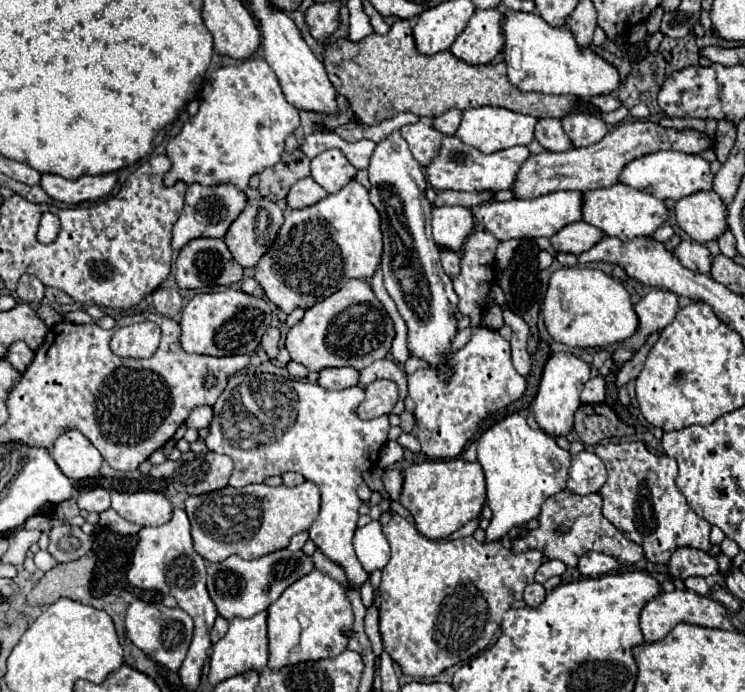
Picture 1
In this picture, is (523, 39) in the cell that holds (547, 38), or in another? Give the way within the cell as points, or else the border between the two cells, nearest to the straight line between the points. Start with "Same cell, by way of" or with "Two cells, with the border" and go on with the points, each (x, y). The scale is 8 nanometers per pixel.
Same cell, by way of (536, 41)

